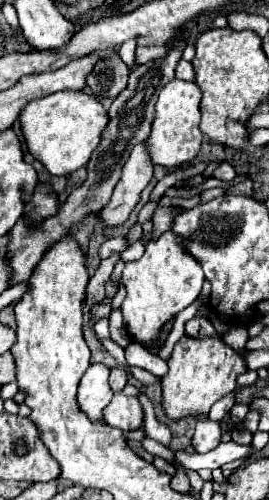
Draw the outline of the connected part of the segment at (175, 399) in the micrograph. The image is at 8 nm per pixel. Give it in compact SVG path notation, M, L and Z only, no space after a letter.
M219 335L215 337L181 337L169 359L169 371L161 377L163 407L171 419L209 413L211 405L229 395L237 387L237 375L247 371L247 363L241 353L235 353L229 345L223 345Z

